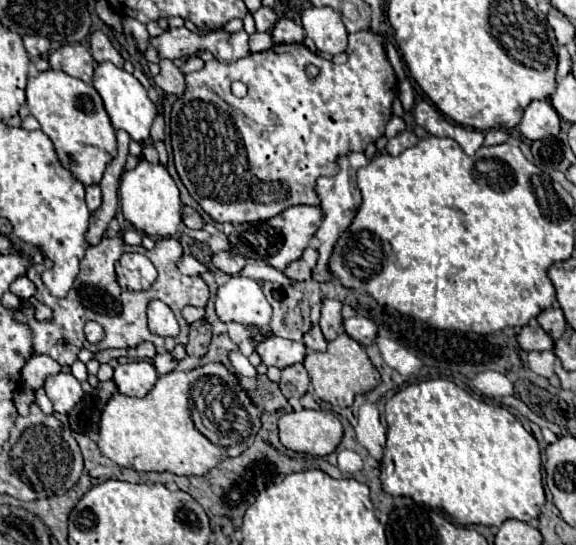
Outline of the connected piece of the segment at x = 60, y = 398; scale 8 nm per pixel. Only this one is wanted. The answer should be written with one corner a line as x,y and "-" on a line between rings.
64,372
56,376
48,376
44,390
54,404
54,412
60,414
68,414
84,396
80,382
72,374
64,374

